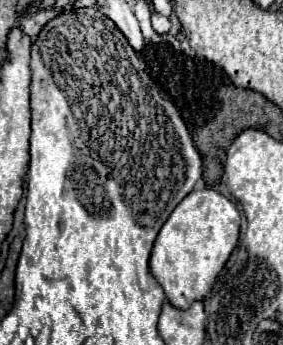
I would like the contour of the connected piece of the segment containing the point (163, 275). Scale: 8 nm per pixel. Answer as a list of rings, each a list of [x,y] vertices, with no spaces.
[[[215,188],[189,192],[171,212],[157,234],[149,266],[173,306],[187,308],[195,298],[203,300],[207,296],[217,274],[237,246],[239,222],[241,216],[237,206]]]

